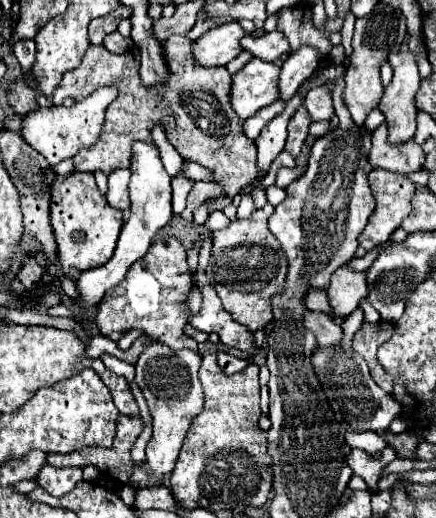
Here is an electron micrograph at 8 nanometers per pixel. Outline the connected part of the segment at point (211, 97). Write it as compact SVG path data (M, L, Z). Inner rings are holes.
M172 35L170 39L162 41L162 53L166 55L166 65L170 69L170 79L164 85L156 85L156 87L146 87L140 81L138 69L140 69L140 61L138 61L138 49L132 47L124 53L110 53L104 45L90 45L82 65L74 71L68 71L62 77L62 83L58 85L58 89L54 91L54 97L50 97L54 101L54 105L62 103L64 97L72 97L74 101L82 101L86 99L92 91L96 91L98 87L118 87L118 97L114 103L108 105L106 109L106 121L100 133L100 139L96 141L96 145L92 145L90 149L80 149L72 161L74 161L74 171L104 171L106 175L110 175L114 169L126 169L130 165L130 155L132 155L132 143L134 141L152 141L150 131L154 125L160 125L166 131L168 141L174 145L174 149L186 159L186 161L196 161L204 167L208 167L214 173L214 181L222 181L222 189L224 189L224 197L234 197L242 187L250 185L254 179L260 177L260 169L256 165L256 145L254 141L250 141L244 133L242 133L242 125L244 121L240 121L236 117L236 113L232 111L230 105L230 73L224 67L200 67L194 63L192 53L190 53L192 41L188 41L182 35Z

